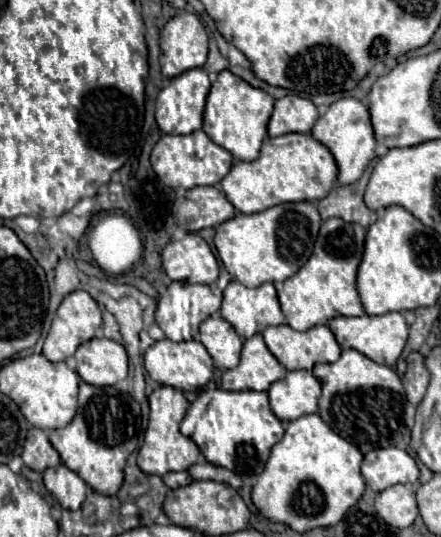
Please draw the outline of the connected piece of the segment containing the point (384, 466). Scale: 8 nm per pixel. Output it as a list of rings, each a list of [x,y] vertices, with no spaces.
[[[397,447],[369,451],[361,465],[361,473],[365,483],[377,493],[391,485],[415,483],[419,479],[419,469],[413,457]]]

